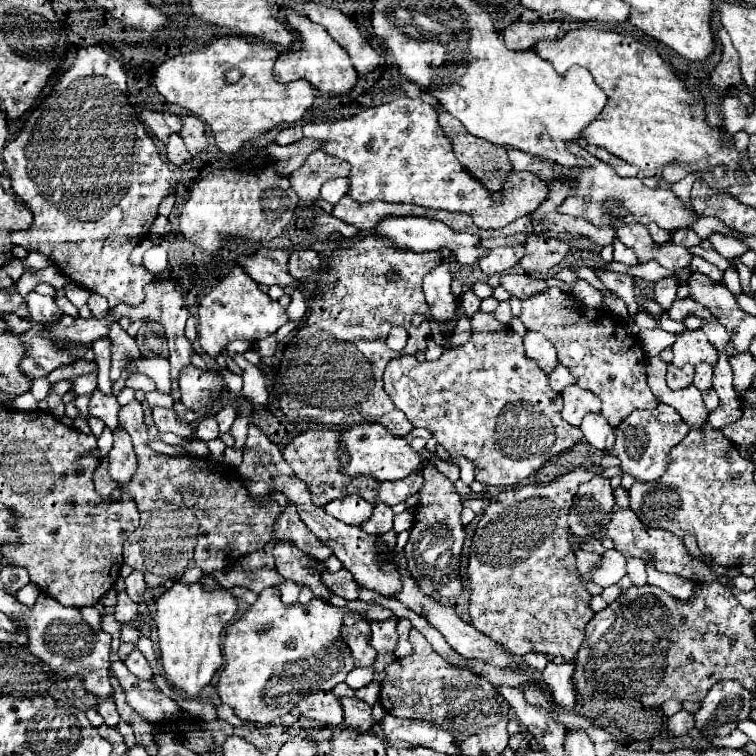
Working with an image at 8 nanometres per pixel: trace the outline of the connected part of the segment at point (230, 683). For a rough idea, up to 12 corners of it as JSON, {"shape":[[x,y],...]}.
{"shape":[[277,589],[227,627],[221,703],[267,725],[355,667],[351,611]]}

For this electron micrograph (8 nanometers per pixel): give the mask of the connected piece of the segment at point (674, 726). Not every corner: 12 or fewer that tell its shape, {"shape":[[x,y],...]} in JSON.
{"shape":[[679,711],[669,719],[669,731],[683,735],[693,729],[695,715]]}

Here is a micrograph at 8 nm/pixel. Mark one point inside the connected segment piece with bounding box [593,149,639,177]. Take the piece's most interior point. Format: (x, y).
(623, 169)

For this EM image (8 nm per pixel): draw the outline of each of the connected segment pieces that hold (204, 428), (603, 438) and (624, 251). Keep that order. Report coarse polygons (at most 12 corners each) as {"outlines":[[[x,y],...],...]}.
{"outlines":[[[213,415],[197,423],[195,437],[211,441],[219,437]],[[589,413],[581,423],[585,441],[599,451],[615,445],[603,415]],[[615,239],[615,261],[625,265],[635,265],[631,247],[625,247],[619,239]]]}

